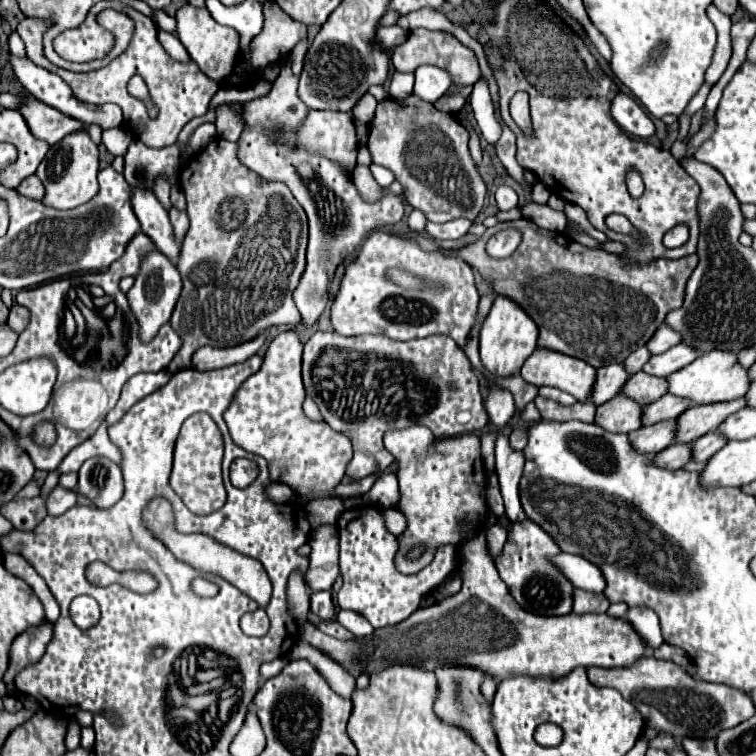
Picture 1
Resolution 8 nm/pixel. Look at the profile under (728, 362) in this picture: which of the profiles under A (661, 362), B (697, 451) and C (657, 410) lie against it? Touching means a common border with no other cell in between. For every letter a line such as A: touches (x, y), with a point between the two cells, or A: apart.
A: touches (683, 367)
B: apart
C: touches (680, 397)

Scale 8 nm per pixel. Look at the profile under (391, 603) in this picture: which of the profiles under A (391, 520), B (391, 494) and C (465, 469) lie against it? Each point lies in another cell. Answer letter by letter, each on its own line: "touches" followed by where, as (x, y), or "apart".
A: touches (385, 525)
B: touches (372, 505)
C: touches (423, 567)

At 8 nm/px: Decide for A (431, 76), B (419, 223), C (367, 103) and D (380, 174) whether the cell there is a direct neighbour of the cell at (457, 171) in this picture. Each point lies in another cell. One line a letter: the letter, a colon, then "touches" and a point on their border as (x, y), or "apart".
A: touches (422, 98)
B: touches (423, 214)
C: touches (374, 114)
D: touches (387, 168)

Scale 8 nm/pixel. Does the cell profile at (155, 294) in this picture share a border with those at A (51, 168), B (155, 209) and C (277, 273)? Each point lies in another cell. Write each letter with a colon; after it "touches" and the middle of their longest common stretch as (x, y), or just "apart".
A: apart
B: touches (164, 256)
C: touches (180, 291)

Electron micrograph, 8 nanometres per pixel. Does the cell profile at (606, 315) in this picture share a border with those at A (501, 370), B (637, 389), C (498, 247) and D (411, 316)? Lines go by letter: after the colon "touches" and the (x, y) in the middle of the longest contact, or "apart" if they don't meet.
A: touches (526, 313)
B: apart
C: touches (514, 250)
D: touches (464, 261)

